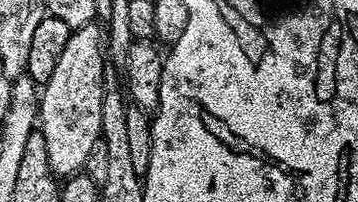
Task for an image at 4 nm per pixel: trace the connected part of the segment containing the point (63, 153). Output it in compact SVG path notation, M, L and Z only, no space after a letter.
M97 23L85 24L83 28L75 28L68 38L68 46L64 46L64 54L60 54L60 62L56 62L56 71L44 85L38 101L38 124L44 138L44 146L48 146L48 158L55 176L69 178L81 173L86 166L88 154L92 154L92 145L102 134L100 110L102 99L106 93L104 86L104 70L108 67L108 56L104 51L104 32L98 29Z

